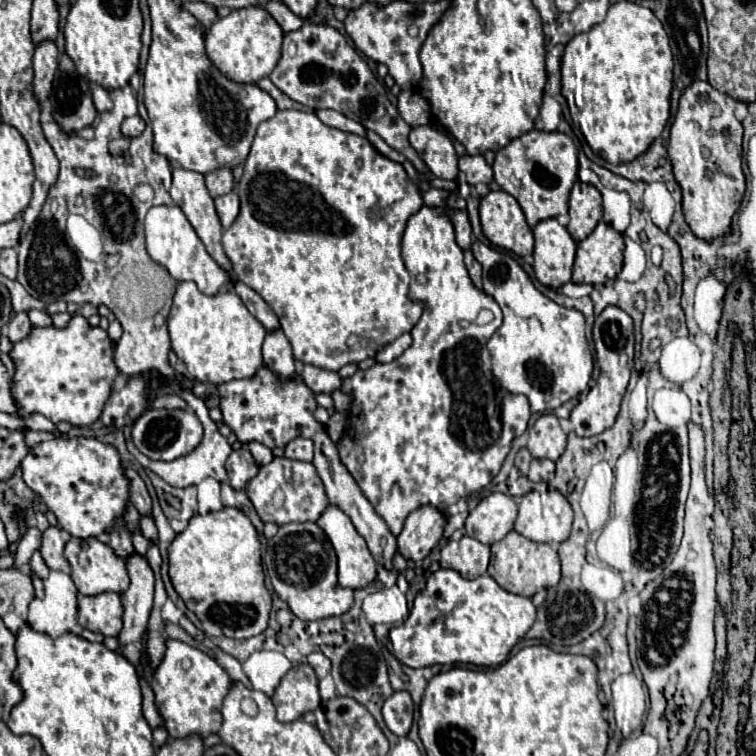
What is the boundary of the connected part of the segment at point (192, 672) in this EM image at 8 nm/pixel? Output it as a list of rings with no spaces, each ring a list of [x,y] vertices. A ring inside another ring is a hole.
[[[168,639],[168,649],[162,665],[152,675],[152,689],[156,693],[156,705],[164,717],[170,737],[184,739],[190,735],[200,735],[202,739],[218,733],[222,727],[222,701],[230,689],[230,677],[214,661],[214,657],[204,651],[190,647],[182,641]],[[184,663],[190,663],[184,667]]]

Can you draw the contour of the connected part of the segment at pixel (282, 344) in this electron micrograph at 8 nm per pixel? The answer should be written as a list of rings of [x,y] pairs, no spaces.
[[[282,329],[268,331],[264,345],[262,345],[262,355],[264,363],[280,377],[280,379],[290,379],[296,377],[296,367],[294,367],[294,357],[292,357],[292,347],[288,339],[284,337]]]

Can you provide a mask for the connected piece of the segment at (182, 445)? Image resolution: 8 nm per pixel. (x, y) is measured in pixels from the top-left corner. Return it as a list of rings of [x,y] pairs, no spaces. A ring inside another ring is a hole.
[[[148,409],[148,413],[144,413],[144,417],[132,425],[132,441],[150,459],[174,461],[192,453],[194,447],[202,441],[202,423],[192,409]]]

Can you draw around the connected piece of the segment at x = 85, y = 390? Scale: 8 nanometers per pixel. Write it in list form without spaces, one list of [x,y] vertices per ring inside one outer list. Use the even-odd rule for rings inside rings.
[[[72,315],[66,327],[32,327],[30,335],[14,343],[10,357],[14,361],[14,375],[10,393],[20,417],[40,413],[54,423],[68,421],[76,427],[92,425],[100,419],[112,383],[118,377],[114,365],[114,347],[108,331],[92,327],[82,315]]]

